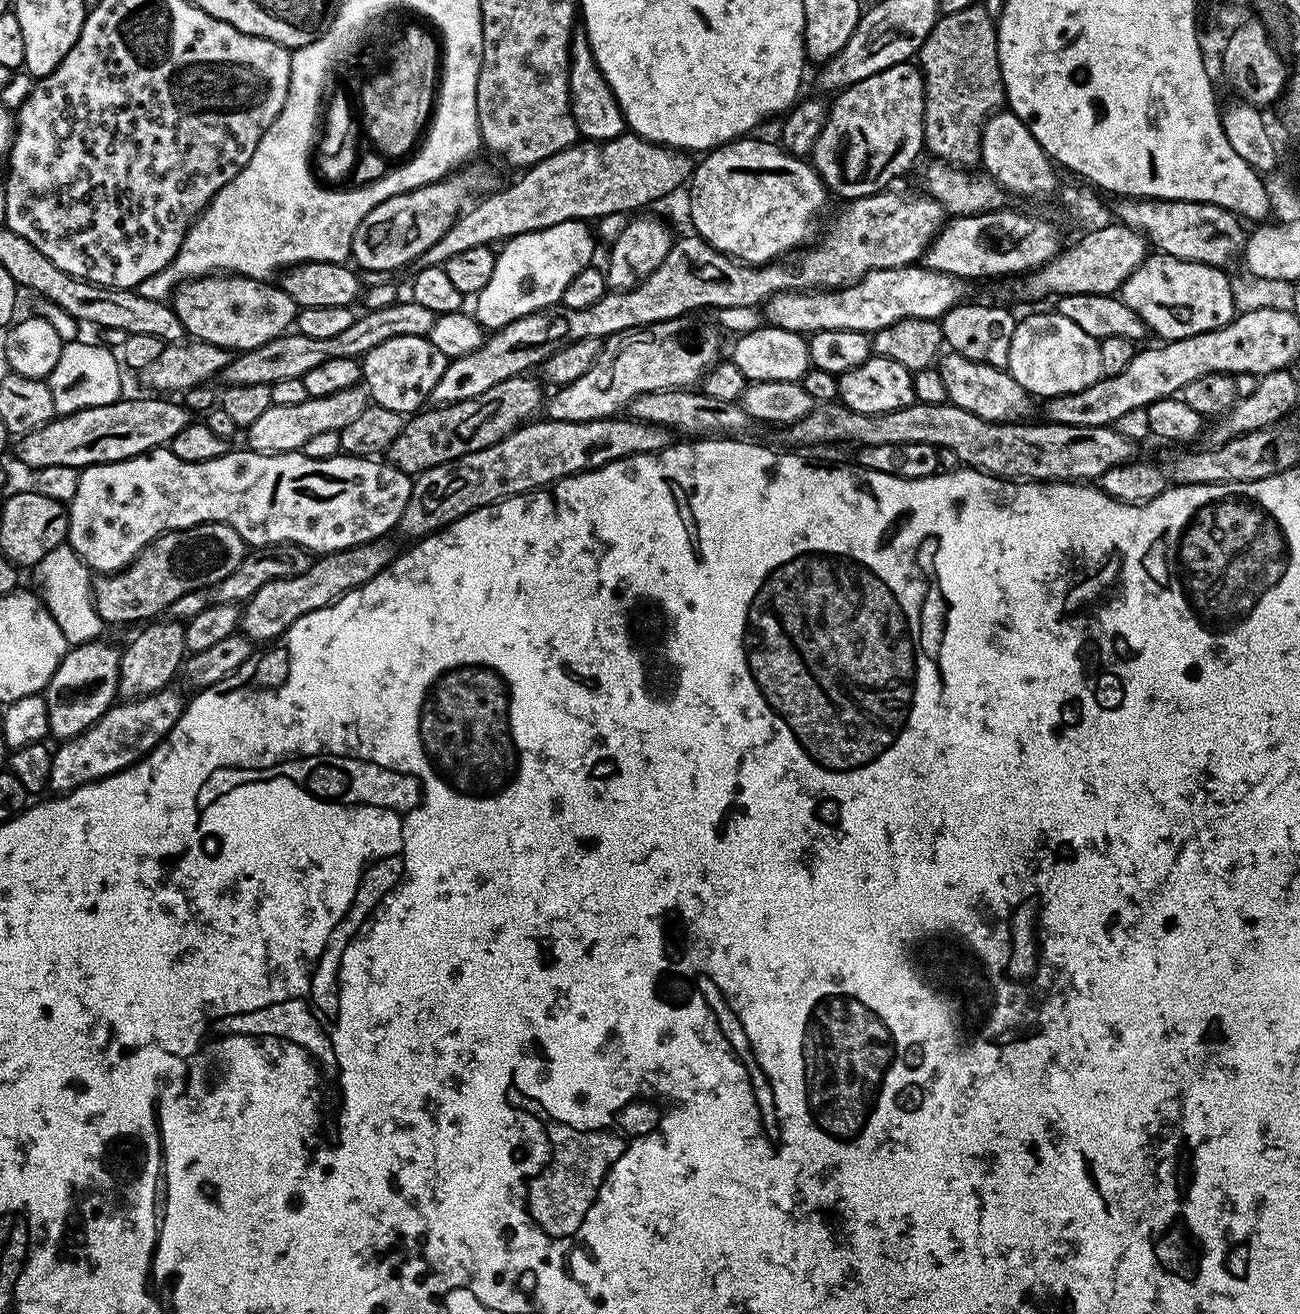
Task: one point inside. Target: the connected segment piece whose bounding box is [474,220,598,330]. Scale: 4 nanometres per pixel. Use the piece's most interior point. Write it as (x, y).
(531, 273)

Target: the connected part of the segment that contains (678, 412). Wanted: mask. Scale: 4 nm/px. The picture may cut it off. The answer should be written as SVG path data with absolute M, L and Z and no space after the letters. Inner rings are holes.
M671 388L647 392L634 398L630 405L630 416L633 420L643 420L646 424L657 424L673 433L689 432L692 438L708 438L715 434L720 438L736 438L750 427L746 410L738 402L721 402L710 398L703 390Z

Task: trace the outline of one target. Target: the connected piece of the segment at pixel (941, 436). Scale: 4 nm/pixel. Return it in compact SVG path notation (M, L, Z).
M833 402L813 407L806 418L787 425L786 432L792 446L840 444L843 440L866 448L926 442L937 449L954 450L961 465L1013 482L1096 482L1110 469L1133 459L1133 441L1126 439L1115 427L1083 428L1047 422L1032 423L983 420L951 402L917 402L902 410L884 412L881 416L855 412L839 402Z

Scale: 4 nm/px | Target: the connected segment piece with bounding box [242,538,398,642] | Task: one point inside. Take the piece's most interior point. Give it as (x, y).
(271, 611)

